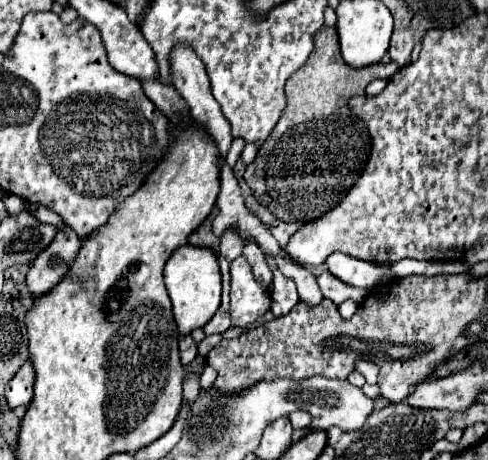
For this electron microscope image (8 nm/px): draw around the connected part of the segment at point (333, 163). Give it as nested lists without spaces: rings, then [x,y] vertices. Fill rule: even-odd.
[[[324,25],[316,33],[314,51],[310,53],[310,59],[286,83],[288,105],[276,129],[264,141],[256,159],[250,165],[246,165],[244,173],[244,179],[250,185],[256,199],[264,203],[276,219],[282,217],[284,221],[298,223],[314,221],[316,217],[320,217],[320,213],[328,213],[330,209],[334,209],[334,205],[338,205],[338,201],[342,201],[342,197],[350,191],[350,185],[354,185],[354,181],[362,175],[362,169],[366,167],[366,157],[370,157],[370,133],[366,133],[366,125],[362,125],[362,119],[350,113],[348,101],[354,95],[362,95],[370,81],[388,81],[398,69],[400,67],[394,63],[374,63],[370,67],[354,69],[342,61],[336,27]]]

